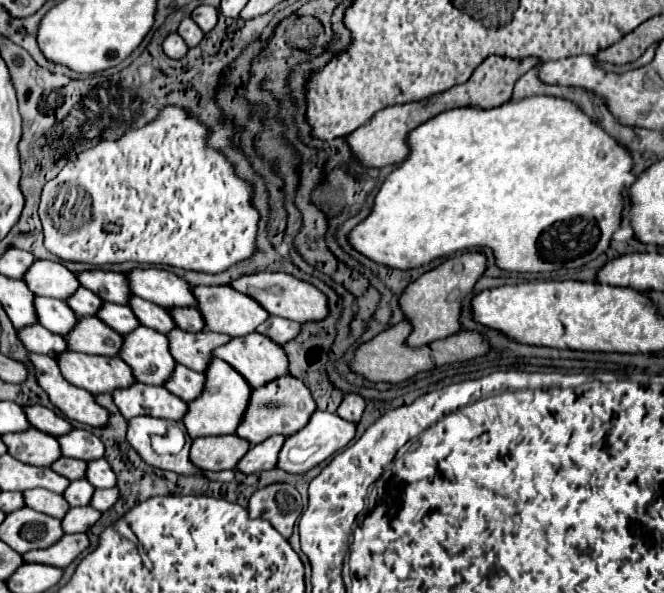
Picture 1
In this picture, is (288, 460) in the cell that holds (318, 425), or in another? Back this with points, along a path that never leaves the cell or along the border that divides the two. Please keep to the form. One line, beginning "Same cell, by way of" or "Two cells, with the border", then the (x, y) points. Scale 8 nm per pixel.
Same cell, by way of (286, 448), (284, 458)

